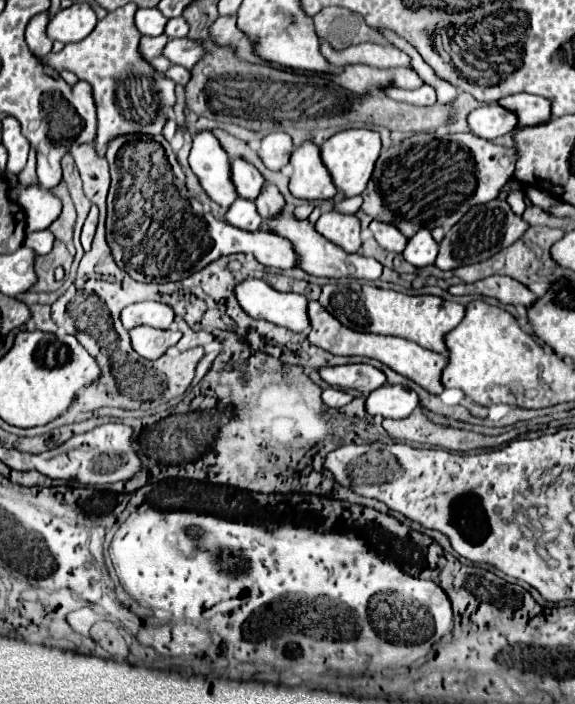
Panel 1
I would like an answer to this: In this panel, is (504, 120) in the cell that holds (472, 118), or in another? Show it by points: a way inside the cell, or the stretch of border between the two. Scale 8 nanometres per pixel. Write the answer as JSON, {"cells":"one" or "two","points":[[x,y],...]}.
{"cells":"one","points":[[488,124]]}

